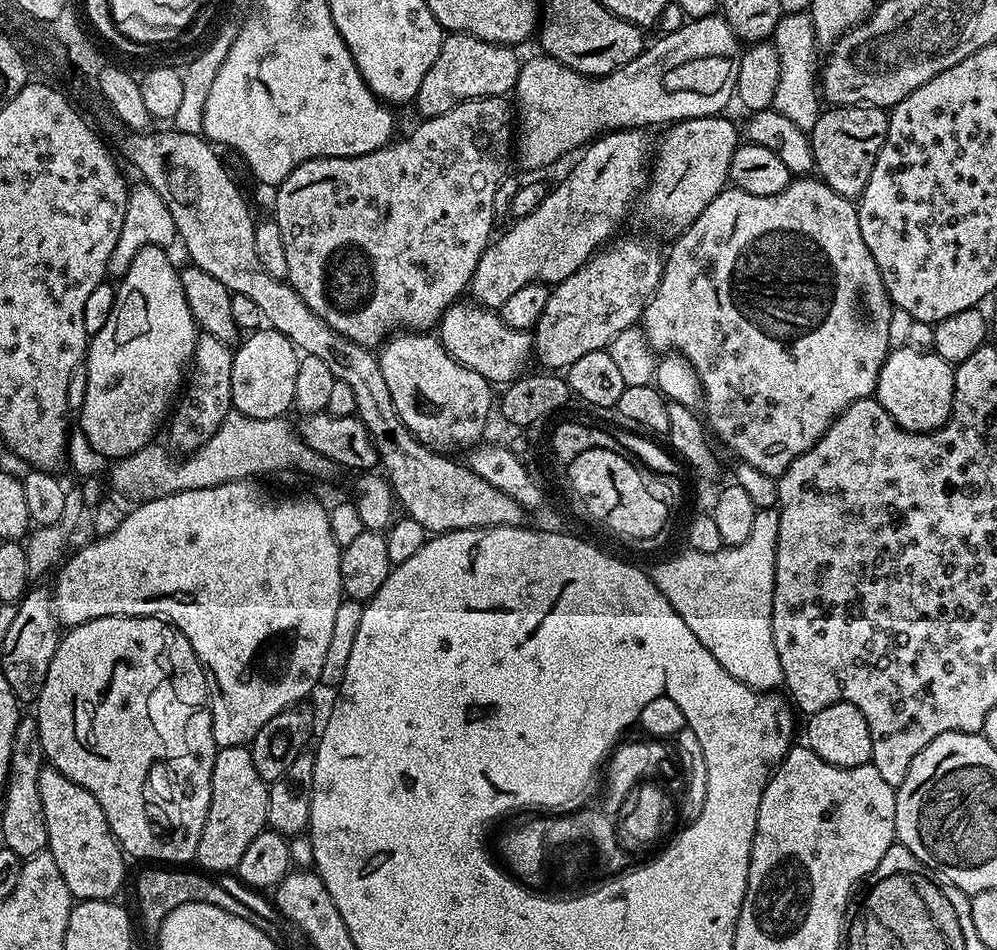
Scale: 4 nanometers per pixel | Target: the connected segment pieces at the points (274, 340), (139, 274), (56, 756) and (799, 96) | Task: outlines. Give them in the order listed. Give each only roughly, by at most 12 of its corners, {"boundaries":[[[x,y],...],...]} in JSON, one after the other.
{"boundaries":[[[249,331],[232,354],[232,408],[283,417],[296,402],[297,348]],[[146,246],[86,353],[79,431],[153,443],[196,355],[177,265]],[[174,625],[69,628],[34,715],[125,853],[195,861],[218,749]],[[785,12],[770,42],[771,107],[811,133],[822,111],[808,12]]]}

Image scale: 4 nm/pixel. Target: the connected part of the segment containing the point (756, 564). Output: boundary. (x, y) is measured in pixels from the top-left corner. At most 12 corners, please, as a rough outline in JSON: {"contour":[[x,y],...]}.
{"contour":[[780,510],[683,550],[654,586],[724,671],[784,682],[772,633]]}

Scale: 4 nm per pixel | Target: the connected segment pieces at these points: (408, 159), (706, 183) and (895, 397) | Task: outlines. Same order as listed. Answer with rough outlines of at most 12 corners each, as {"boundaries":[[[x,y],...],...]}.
{"boundaries":[[[504,96],[275,189],[288,283],[369,350],[471,285]],[[679,120],[654,148],[638,212],[679,234],[729,187],[742,132]],[[893,347],[875,399],[907,432],[952,413],[956,369],[934,350]]]}

